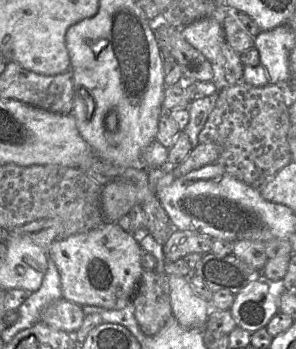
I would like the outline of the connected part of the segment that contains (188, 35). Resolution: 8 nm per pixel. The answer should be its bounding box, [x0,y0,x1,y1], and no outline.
[181,17,229,92]

